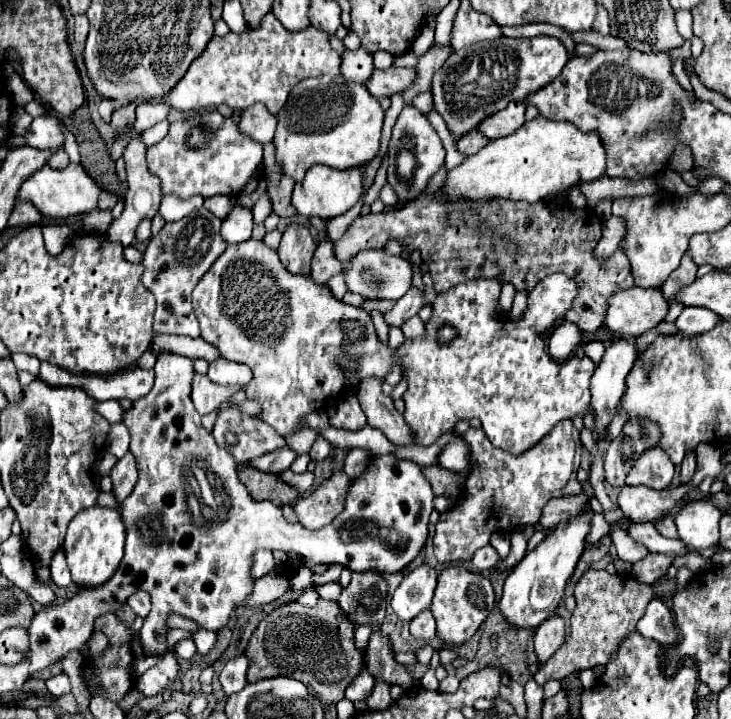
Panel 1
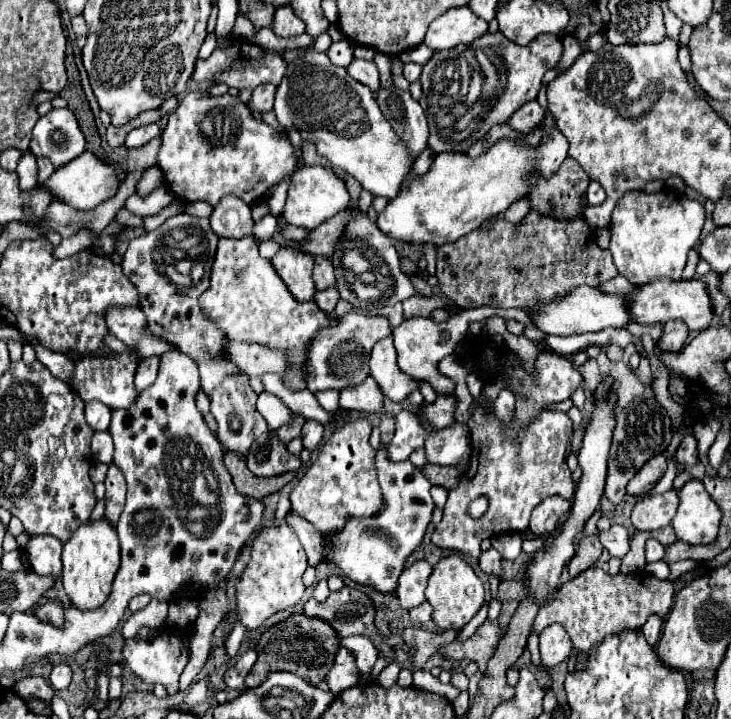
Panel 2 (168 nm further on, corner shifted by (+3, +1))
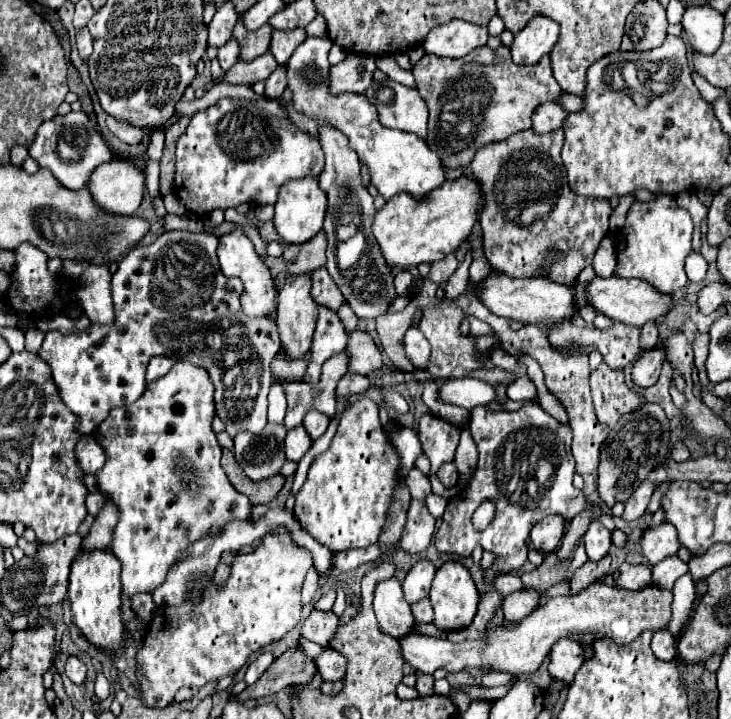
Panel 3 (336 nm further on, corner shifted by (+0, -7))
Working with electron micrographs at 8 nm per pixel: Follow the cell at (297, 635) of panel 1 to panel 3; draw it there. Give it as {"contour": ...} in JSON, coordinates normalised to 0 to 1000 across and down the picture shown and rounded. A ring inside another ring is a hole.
{"contour":[[[408,901],[394,904],[353,943],[350,951],[339,954],[334,962],[323,965],[320,971],[326,976],[334,976],[342,971],[358,971],[367,965],[378,965],[380,960],[391,954],[421,951],[430,935],[432,935],[432,924],[427,915],[419,915]]]}

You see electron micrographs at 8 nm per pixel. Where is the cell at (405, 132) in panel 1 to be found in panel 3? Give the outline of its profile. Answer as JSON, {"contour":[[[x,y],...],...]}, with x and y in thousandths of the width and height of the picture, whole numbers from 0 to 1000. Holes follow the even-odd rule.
{"contour":[[[528,108],[523,114],[512,111],[501,122],[498,134],[512,142],[517,153],[517,167],[525,175],[566,184],[577,192],[583,189],[585,150],[569,122],[558,122]]]}

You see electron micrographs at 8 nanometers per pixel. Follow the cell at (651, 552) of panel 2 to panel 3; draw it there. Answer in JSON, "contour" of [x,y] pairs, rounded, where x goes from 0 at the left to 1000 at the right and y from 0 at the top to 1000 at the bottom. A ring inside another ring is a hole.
{"contour":[[[917,773],[914,779],[906,779],[903,784],[892,787],[892,809],[903,818],[919,821],[922,809],[941,796],[941,784],[933,782],[927,773]]]}

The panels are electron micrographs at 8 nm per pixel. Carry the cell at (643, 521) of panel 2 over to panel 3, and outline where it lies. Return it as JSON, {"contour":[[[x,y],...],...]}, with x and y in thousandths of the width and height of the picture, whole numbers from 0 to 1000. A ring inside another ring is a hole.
{"contour":[[[903,729],[895,737],[886,737],[876,745],[878,757],[878,773],[889,782],[889,787],[906,782],[914,773],[922,773],[930,762],[927,740],[919,734],[919,729]]]}

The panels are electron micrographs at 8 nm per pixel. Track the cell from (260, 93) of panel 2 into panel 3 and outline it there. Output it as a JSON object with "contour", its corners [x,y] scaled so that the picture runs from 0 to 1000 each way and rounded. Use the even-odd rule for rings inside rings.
{"contour":[[[391,89],[389,92],[380,92],[369,106],[367,106],[367,111],[364,111],[364,134],[367,136],[378,136],[378,134],[386,134],[386,128],[389,128],[389,122],[391,122]]]}

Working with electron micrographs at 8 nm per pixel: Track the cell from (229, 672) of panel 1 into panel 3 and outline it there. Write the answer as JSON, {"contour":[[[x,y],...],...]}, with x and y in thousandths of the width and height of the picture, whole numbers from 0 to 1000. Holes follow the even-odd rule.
{"contour":[[[361,907],[361,910],[356,910],[342,926],[339,926],[339,932],[337,932],[337,940],[334,940],[334,946],[337,946],[337,951],[342,954],[342,951],[347,951],[350,946],[353,946],[353,940],[375,921],[378,915],[369,910],[369,907]]]}

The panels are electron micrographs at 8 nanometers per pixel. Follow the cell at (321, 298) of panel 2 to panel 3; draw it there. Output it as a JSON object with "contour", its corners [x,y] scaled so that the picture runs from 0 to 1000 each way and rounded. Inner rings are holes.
{"contour":[[[438,428],[416,531],[432,534],[432,529],[438,529],[440,506],[460,490],[468,490],[471,484],[473,484],[473,459],[471,459],[462,437],[449,434],[449,428]]]}

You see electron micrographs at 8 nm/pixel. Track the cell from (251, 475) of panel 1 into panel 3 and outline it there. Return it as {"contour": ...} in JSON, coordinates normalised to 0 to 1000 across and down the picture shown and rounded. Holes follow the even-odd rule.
{"contour":[[[317,626],[304,629],[304,651],[306,651],[312,668],[317,670],[317,676],[326,684],[331,684],[334,690],[339,690],[345,701],[367,701],[367,698],[372,698],[378,693],[378,687],[389,676],[389,662],[386,659],[378,659],[378,662],[369,662],[369,665],[353,668],[353,670],[342,668],[334,659],[334,654],[323,645]]]}

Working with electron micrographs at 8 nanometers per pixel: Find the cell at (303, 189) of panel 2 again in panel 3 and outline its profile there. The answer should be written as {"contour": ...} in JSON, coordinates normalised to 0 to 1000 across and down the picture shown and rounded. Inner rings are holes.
{"contour":[[[435,248],[394,250],[383,259],[380,278],[375,284],[375,317],[391,339],[413,339],[440,320],[446,298],[446,267],[438,264]]]}

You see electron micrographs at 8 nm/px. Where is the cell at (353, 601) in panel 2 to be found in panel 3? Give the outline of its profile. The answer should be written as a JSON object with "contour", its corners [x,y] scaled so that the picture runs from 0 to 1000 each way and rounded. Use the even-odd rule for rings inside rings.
{"contour":[[[427,848],[421,862],[416,862],[413,871],[413,885],[419,890],[427,890],[438,898],[449,898],[460,873],[462,873],[465,862],[462,857],[451,848],[451,851],[438,851],[438,848]]]}

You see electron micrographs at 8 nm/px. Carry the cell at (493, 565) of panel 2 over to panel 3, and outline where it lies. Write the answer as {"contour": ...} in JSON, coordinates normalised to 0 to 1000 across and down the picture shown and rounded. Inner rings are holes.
{"contour":[[[687,798],[684,807],[679,807],[679,818],[684,818],[684,823],[689,823],[689,829],[700,826],[700,823],[711,823],[717,821],[717,812],[709,801],[703,798]]]}

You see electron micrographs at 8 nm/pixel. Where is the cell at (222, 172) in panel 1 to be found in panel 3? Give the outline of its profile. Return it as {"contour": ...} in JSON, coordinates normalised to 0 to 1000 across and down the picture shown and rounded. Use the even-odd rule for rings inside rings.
{"contour":[[[304,136],[298,139],[293,147],[282,150],[282,153],[274,153],[263,161],[254,184],[246,189],[244,195],[244,203],[241,203],[241,250],[238,250],[238,264],[241,264],[241,273],[252,281],[254,292],[257,295],[265,295],[265,298],[287,298],[290,292],[301,289],[301,292],[309,292],[309,289],[323,289],[334,281],[345,281],[345,284],[375,284],[378,281],[378,273],[380,273],[380,261],[394,253],[397,248],[416,248],[416,245],[435,245],[443,234],[443,209],[435,197],[435,192],[413,184],[410,178],[405,178],[397,167],[394,167],[394,159],[386,153],[386,147],[378,142],[378,139],[367,139],[367,136],[353,136],[353,139],[323,139],[323,136]]]}

